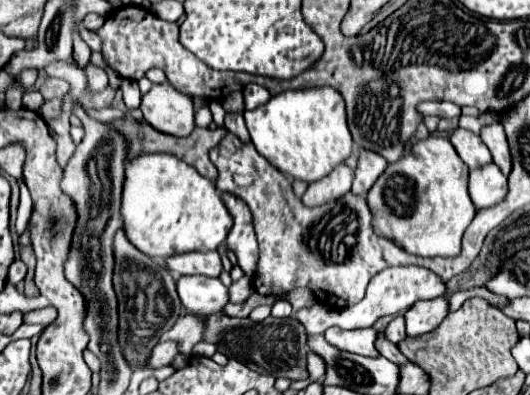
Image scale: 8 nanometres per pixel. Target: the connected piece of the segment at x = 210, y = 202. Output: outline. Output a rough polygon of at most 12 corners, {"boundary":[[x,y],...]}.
{"boundary":[[181,159],[127,163],[127,239],[159,259],[217,249],[233,219]]}

